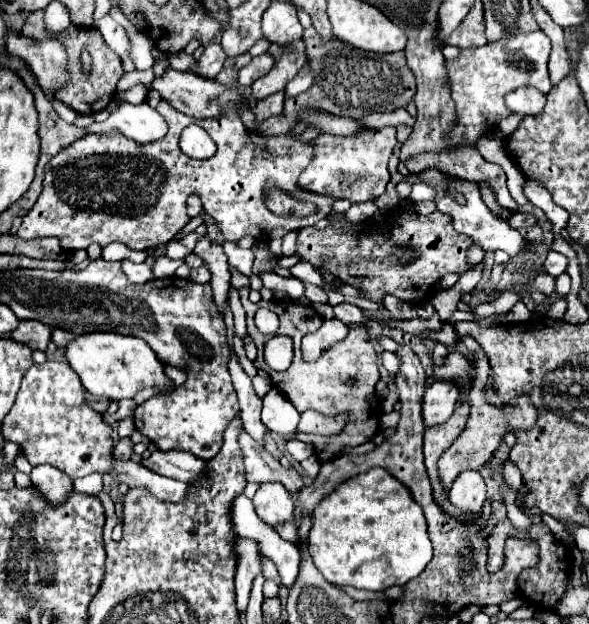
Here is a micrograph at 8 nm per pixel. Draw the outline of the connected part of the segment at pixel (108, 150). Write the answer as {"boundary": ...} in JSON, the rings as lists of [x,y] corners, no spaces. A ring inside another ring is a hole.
{"boundary":[[[160,102],[156,110],[168,122],[168,132],[164,138],[152,142],[152,144],[138,144],[122,134],[110,132],[110,134],[86,134],[80,140],[72,142],[68,148],[62,148],[44,168],[44,182],[42,182],[42,194],[38,196],[34,208],[22,218],[22,224],[16,232],[22,240],[34,240],[34,238],[46,238],[54,236],[60,240],[60,246],[64,252],[72,250],[88,250],[90,244],[98,244],[100,248],[108,246],[110,242],[126,244],[130,250],[146,252],[152,246],[168,244],[174,234],[178,234],[188,222],[190,216],[186,214],[186,198],[190,194],[196,194],[202,198],[204,210],[216,218],[220,232],[224,240],[240,240],[244,236],[252,236],[256,240],[264,238],[266,242],[274,238],[282,238],[288,232],[302,230],[306,226],[314,226],[322,218],[328,218],[332,212],[332,204],[336,198],[332,194],[318,194],[310,190],[302,190],[296,180],[300,176],[300,170],[304,170],[306,164],[314,158],[312,142],[302,142],[296,134],[278,134],[278,136],[262,136],[258,132],[248,130],[238,112],[228,108],[220,114],[220,118],[192,118],[186,114],[180,114],[176,108],[168,106],[168,102]],[[198,124],[202,126],[210,138],[216,142],[218,150],[208,160],[192,160],[188,158],[180,146],[178,136],[180,132],[190,126]],[[264,182],[276,182],[276,186],[284,186],[284,190],[290,190],[292,194],[298,190],[298,198],[308,198],[310,202],[316,202],[320,206],[320,214],[314,214],[314,218],[280,218],[274,216],[264,206]]]}

